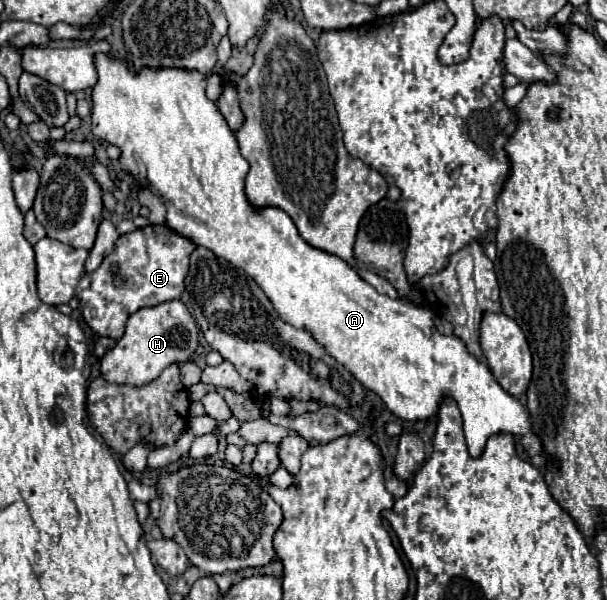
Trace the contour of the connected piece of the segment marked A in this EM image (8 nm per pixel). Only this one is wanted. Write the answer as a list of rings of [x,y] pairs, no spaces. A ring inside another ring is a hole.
[[[101,53],[95,57],[95,65],[97,65],[97,71],[99,71],[99,81],[97,81],[97,85],[93,87],[93,95],[91,95],[91,99],[93,99],[93,133],[95,133],[97,137],[101,137],[101,139],[105,139],[105,141],[109,141],[109,143],[121,147],[121,167],[123,167],[127,173],[131,173],[141,185],[145,185],[145,187],[149,187],[153,193],[159,193],[159,195],[161,195],[161,199],[165,201],[165,207],[167,207],[167,225],[169,225],[173,231],[177,231],[179,235],[191,239],[195,245],[213,251],[217,257],[221,257],[221,259],[233,263],[235,267],[243,269],[249,277],[253,277],[255,283],[265,291],[265,295],[269,297],[269,301],[273,303],[273,307],[279,311],[279,315],[281,315],[283,321],[287,321],[287,323],[291,323],[291,325],[295,325],[295,327],[303,327],[303,329],[311,331],[313,337],[325,347],[325,351],[327,351],[335,361],[339,361],[347,371],[351,371],[369,391],[377,393],[377,395],[381,397],[381,401],[391,409],[391,413],[397,415],[399,419],[407,419],[407,421],[427,421],[427,419],[433,419],[433,417],[437,417],[437,413],[439,413],[443,401],[445,401],[445,399],[453,399],[453,401],[459,405],[459,411],[461,411],[461,415],[463,415],[463,431],[465,431],[469,455],[471,455],[473,459],[481,457],[481,453],[483,453],[483,449],[485,449],[485,443],[487,443],[487,439],[489,439],[491,435],[507,433],[507,435],[513,435],[515,439],[519,439],[519,443],[521,443],[521,447],[525,449],[525,453],[527,453],[527,457],[529,457],[529,461],[531,461],[533,467],[539,467],[539,469],[547,467],[547,461],[551,461],[551,459],[549,459],[549,455],[545,455],[545,449],[541,447],[541,441],[537,439],[537,435],[533,435],[533,425],[531,425],[531,419],[529,419],[529,411],[521,405],[521,401],[519,401],[517,397],[509,395],[509,393],[495,381],[495,377],[493,377],[489,365],[477,361],[477,359],[467,351],[467,347],[465,347],[465,343],[463,343],[461,339],[457,339],[455,335],[447,337],[447,335],[441,335],[439,331],[435,331],[433,313],[431,313],[429,309],[417,307],[417,305],[407,303],[407,301],[403,301],[403,299],[391,299],[391,297],[387,297],[387,295],[377,293],[377,291],[375,291],[369,283],[365,283],[343,259],[339,259],[339,257],[335,257],[335,255],[329,255],[329,253],[325,253],[325,251],[319,251],[319,249],[307,245],[307,243],[301,239],[301,235],[299,235],[295,223],[291,221],[291,217],[289,217],[285,211],[281,211],[281,209],[277,209],[277,207],[253,209],[253,207],[249,205],[249,201],[247,201],[247,197],[245,197],[245,175],[249,173],[249,163],[247,163],[245,157],[239,153],[237,139],[235,139],[233,131],[229,129],[227,121],[225,121],[223,115],[217,111],[215,103],[209,101],[209,99],[205,97],[205,85],[207,85],[205,75],[201,75],[201,73],[197,73],[197,71],[183,71],[183,69],[161,69],[161,71],[157,71],[157,73],[151,71],[151,69],[143,69],[141,73],[133,73],[127,65],[123,65],[123,63],[119,63],[119,61],[113,61],[109,55],[101,55]]]

